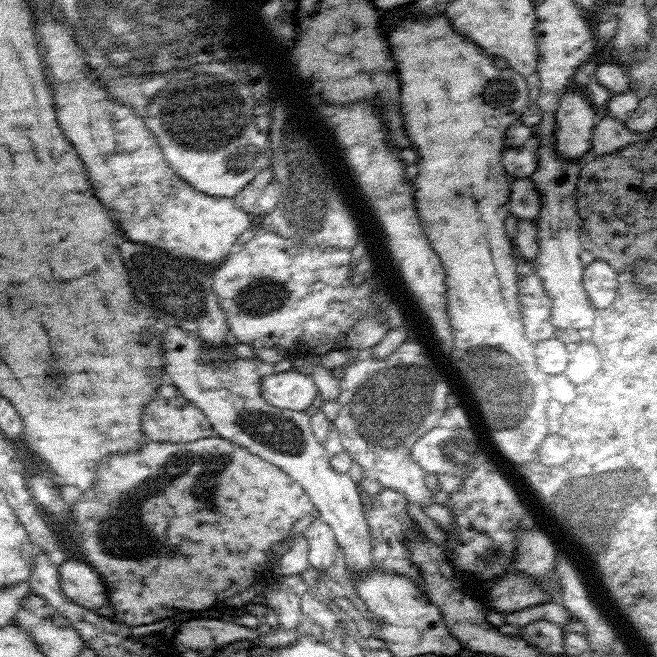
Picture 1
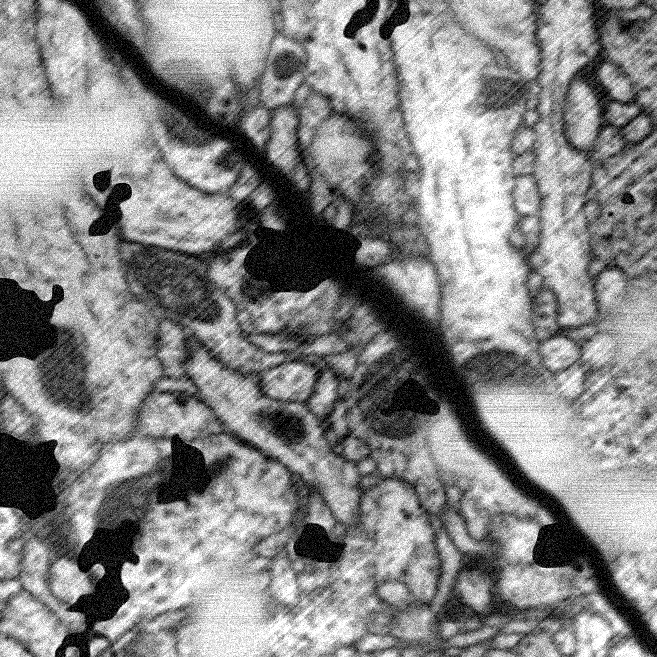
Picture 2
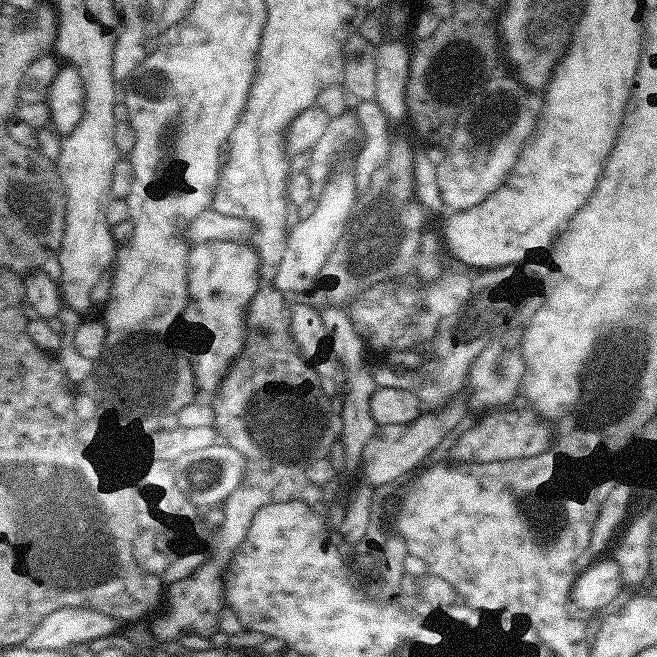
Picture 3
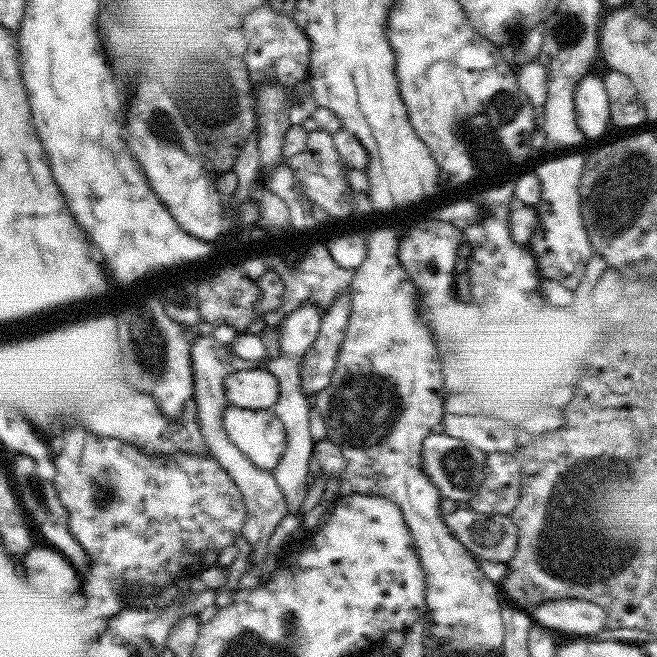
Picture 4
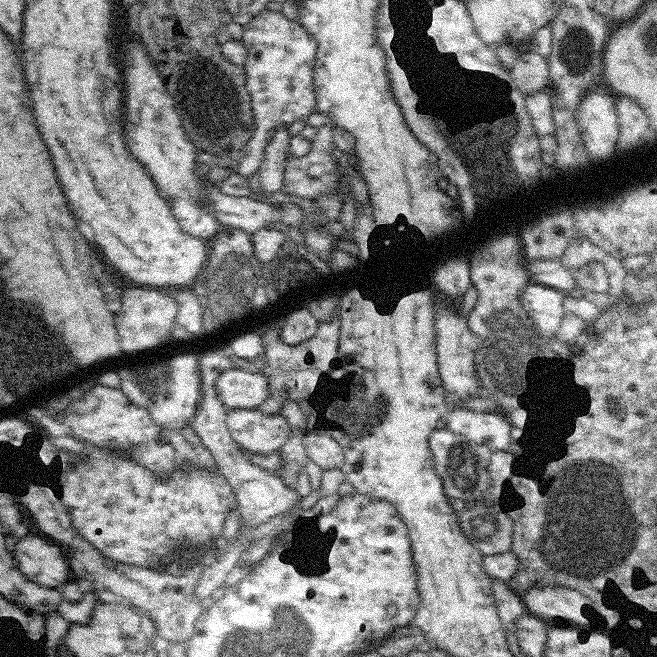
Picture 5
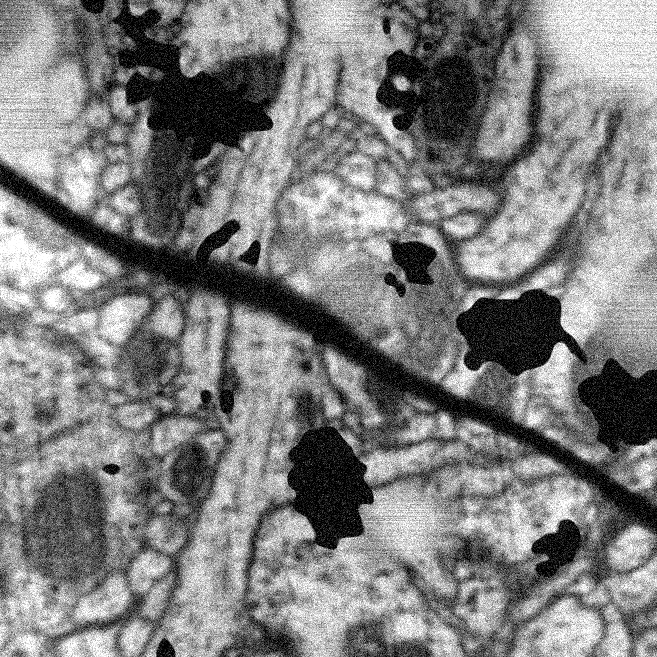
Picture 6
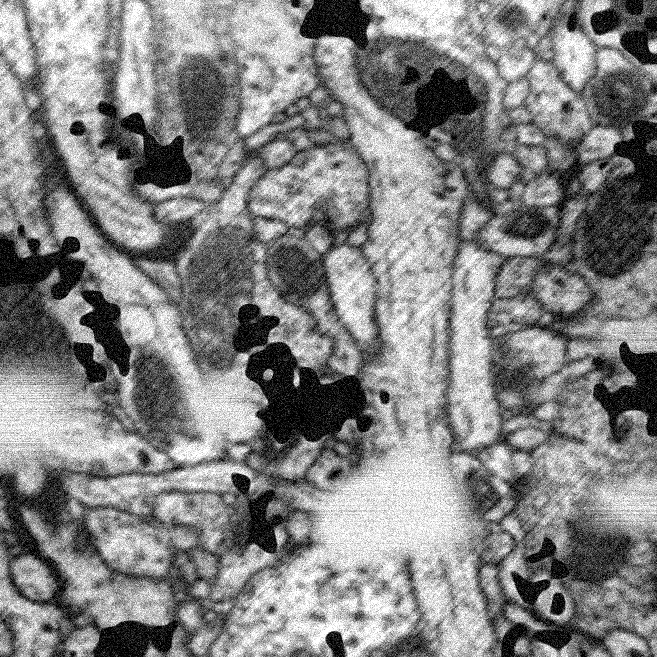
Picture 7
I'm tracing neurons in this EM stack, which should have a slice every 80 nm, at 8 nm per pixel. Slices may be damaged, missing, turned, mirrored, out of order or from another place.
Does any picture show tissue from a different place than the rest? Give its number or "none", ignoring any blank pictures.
none

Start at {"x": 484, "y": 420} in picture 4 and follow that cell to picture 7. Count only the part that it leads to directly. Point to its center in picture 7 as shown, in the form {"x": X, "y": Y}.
{"x": 498, "y": 458}

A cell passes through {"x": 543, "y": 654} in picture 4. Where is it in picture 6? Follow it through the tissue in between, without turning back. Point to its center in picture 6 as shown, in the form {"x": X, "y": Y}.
{"x": 132, "y": 639}

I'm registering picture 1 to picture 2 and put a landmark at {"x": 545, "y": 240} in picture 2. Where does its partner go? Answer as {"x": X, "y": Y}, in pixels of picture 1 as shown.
{"x": 535, "y": 241}

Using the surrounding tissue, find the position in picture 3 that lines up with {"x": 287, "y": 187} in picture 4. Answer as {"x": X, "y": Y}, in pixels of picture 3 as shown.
{"x": 377, "y": 163}

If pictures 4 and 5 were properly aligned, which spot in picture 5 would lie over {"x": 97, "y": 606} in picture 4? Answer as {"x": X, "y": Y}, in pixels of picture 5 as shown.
{"x": 93, "y": 596}

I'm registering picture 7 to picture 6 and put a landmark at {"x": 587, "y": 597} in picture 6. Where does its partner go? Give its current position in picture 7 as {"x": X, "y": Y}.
{"x": 83, "y": 625}

